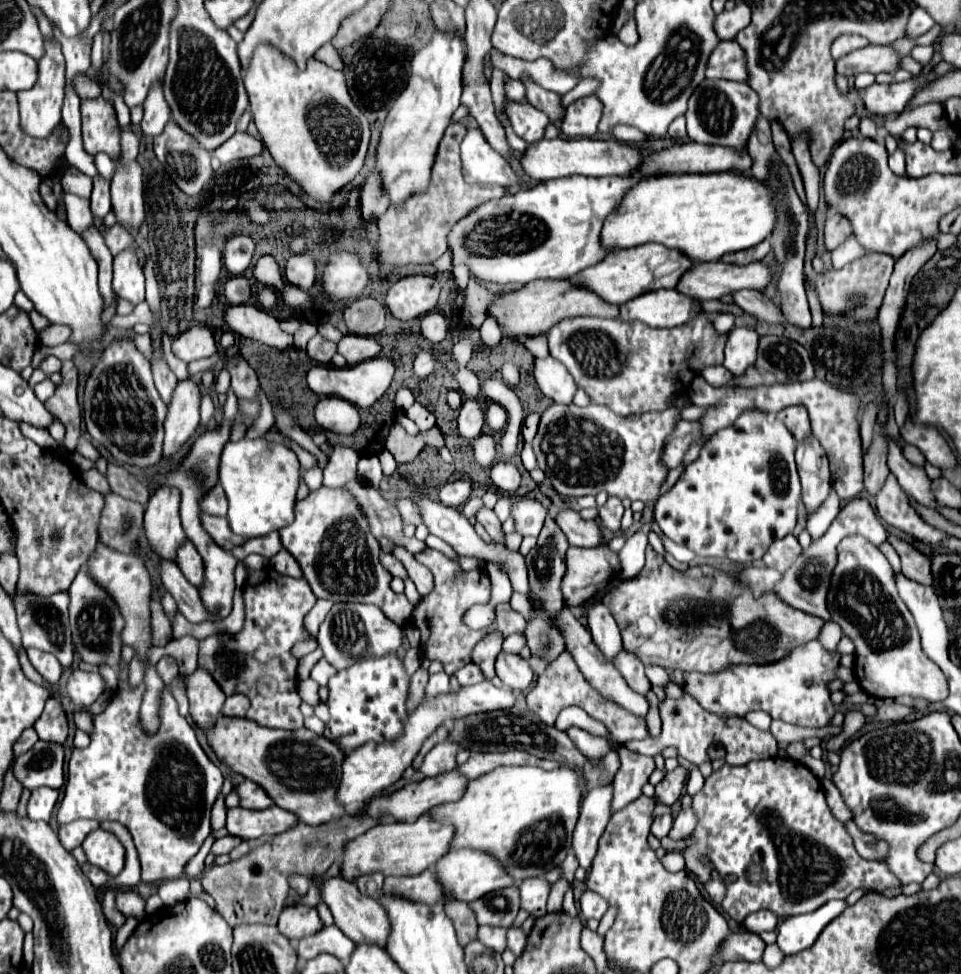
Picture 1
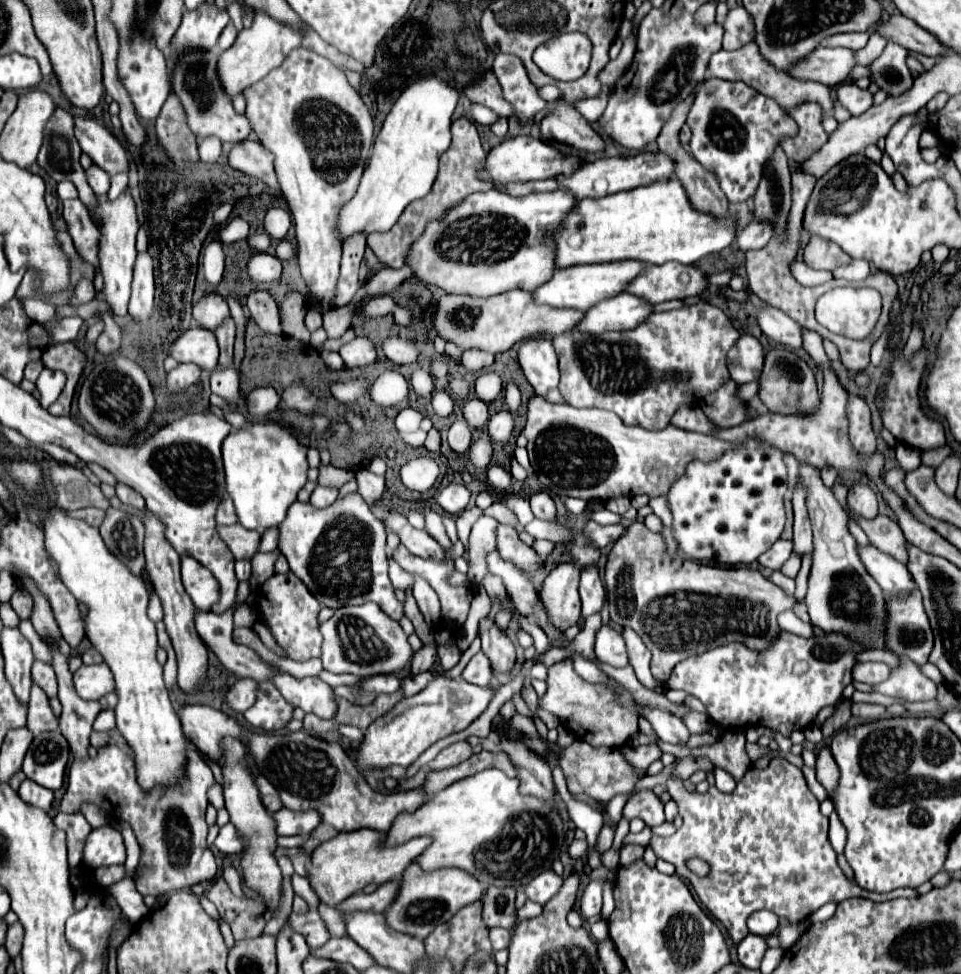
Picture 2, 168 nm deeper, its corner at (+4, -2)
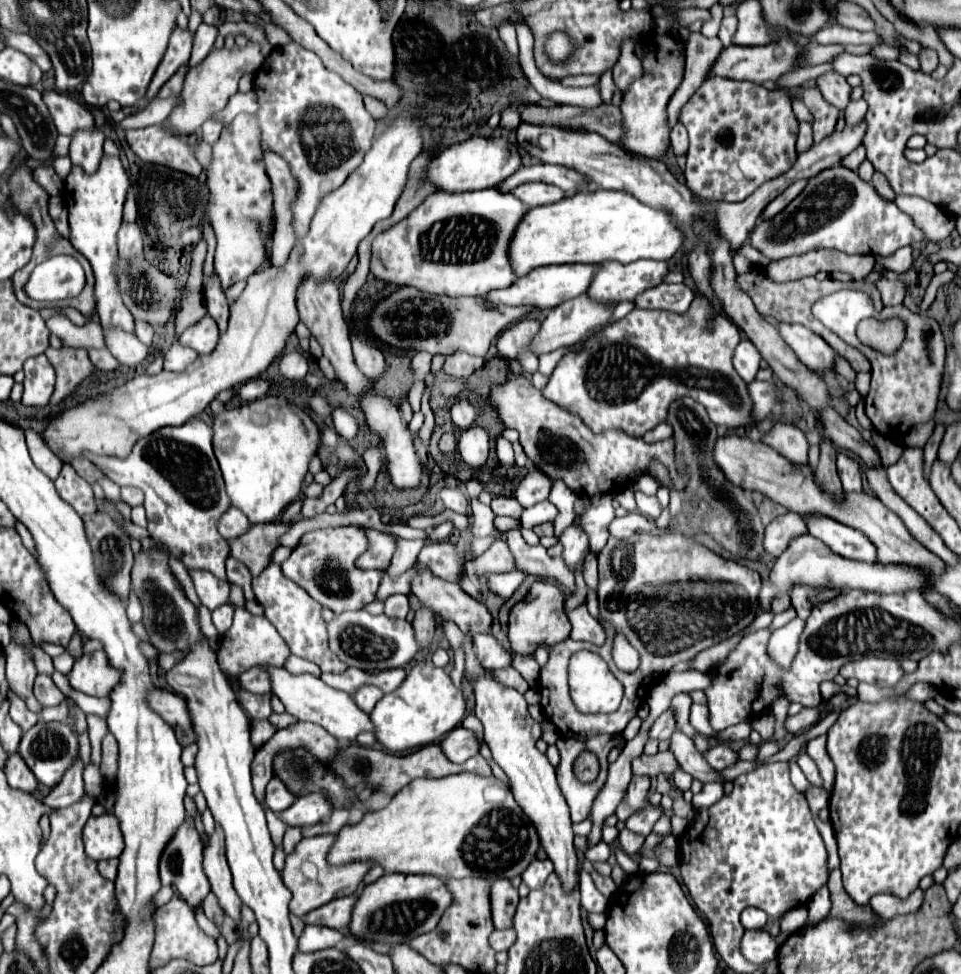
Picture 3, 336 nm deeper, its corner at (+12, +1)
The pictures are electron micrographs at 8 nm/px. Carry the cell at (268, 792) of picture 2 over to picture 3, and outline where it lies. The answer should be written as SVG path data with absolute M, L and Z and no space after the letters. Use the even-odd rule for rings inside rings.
M271 779L265 791L265 805L267 809L271 809L273 813L281 813L285 811L291 803L295 801L295 797L285 789L285 785L279 779Z

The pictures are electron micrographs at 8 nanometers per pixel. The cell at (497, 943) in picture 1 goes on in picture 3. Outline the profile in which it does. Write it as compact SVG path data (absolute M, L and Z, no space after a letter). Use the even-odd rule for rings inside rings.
M503 929L503 931L493 931L489 937L489 945L495 951L507 951L507 947L511 947L515 941L515 931L513 929Z

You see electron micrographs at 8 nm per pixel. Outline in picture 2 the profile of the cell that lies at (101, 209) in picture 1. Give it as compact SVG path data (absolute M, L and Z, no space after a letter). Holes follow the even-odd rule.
M93 164L85 172L87 172L89 186L93 188L95 194L107 194L109 192L109 174L103 168L99 168L97 164Z

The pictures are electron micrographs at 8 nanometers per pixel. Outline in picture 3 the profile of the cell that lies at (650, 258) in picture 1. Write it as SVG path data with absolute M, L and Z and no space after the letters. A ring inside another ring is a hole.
M547 265L531 271L529 275L517 279L511 287L507 289L497 289L487 295L489 301L493 303L505 303L505 305L533 305L537 309L553 309L559 303L585 295L587 287L591 285L591 279L595 277L597 267L595 265Z

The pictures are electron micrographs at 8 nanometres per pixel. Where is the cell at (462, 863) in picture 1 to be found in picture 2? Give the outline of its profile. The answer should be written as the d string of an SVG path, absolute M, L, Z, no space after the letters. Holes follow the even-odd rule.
M409 864L399 882L399 892L391 906L385 910L387 924L403 934L415 938L427 938L439 924L451 920L457 910L479 900L483 894L483 886L475 882L467 872L455 868L441 868L433 872L423 872L417 864Z

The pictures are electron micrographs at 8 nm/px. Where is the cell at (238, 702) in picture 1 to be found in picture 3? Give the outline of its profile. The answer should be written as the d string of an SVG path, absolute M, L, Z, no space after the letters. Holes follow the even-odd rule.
M251 667L249 671L241 673L239 675L239 685L241 685L243 691L249 691L249 693L257 693L257 695L271 693L269 677L261 667Z

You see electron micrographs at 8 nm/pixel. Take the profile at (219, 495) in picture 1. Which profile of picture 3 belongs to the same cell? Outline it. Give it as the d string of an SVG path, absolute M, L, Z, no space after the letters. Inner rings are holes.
M229 507L217 523L217 529L225 539L243 535L247 531L247 527L249 527L249 519L243 519L243 513L235 507Z

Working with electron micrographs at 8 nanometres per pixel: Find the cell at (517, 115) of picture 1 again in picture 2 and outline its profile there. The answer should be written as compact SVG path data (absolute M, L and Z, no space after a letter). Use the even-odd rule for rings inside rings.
M497 54L493 72L503 86L505 98L515 106L515 112L523 118L533 118L547 102L539 96L539 88L529 80L521 58L513 54Z

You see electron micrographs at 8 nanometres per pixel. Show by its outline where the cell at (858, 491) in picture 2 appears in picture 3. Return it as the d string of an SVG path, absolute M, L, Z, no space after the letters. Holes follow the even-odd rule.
M839 455L837 457L837 471L839 471L845 493L861 493L863 491L861 489L861 469L851 457Z

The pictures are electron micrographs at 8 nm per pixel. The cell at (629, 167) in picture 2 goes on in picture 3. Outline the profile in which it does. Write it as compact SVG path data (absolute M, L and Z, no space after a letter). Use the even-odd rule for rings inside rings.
M539 163L539 165L531 165L531 167L521 167L515 175L511 175L511 179L505 179L497 189L499 191L513 191L513 187L517 187L521 183L531 183L531 181L555 185L555 187L563 189L567 195L571 195L579 187L583 187L583 183L587 183L587 175L583 175L571 167Z

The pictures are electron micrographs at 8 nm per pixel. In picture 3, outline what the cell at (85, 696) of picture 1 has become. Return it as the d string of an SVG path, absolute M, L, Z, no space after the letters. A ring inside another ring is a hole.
M95 651L79 657L67 677L73 689L79 689L85 695L93 697L107 697L119 683L121 673L109 667L103 651Z

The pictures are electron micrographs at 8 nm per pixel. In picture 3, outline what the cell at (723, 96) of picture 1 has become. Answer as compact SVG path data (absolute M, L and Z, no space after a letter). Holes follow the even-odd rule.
M709 77L687 105L679 113L679 123L689 131L689 151L685 179L687 187L705 199L715 201L743 201L747 199L761 183L781 175L787 167L793 165L795 139L797 139L797 119L791 111L791 99L783 91L769 91L763 85L727 77Z

